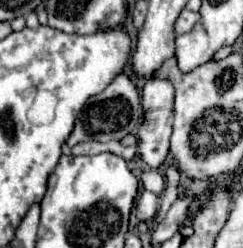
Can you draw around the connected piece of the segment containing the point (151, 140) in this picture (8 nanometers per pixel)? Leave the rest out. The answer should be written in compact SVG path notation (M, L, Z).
M152 78L144 84L140 96L144 116L138 128L138 152L146 166L160 168L170 150L174 86L164 78Z

